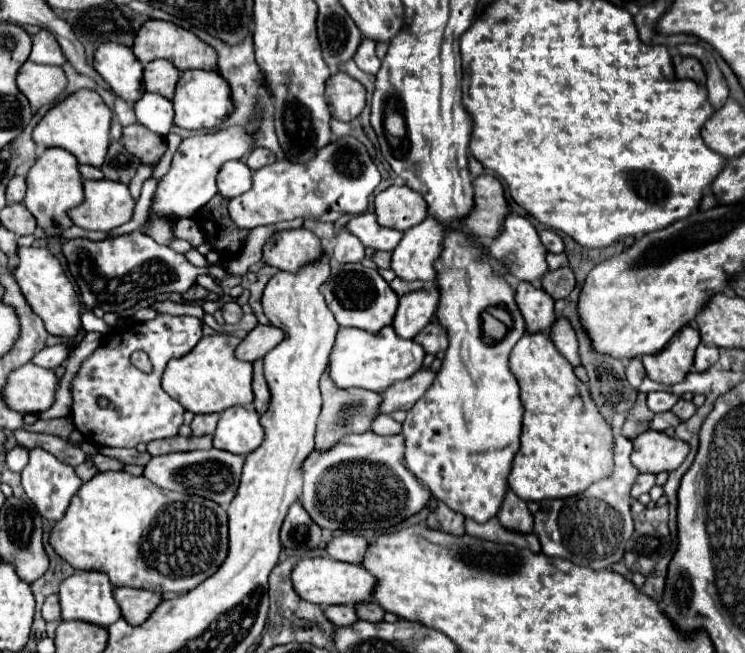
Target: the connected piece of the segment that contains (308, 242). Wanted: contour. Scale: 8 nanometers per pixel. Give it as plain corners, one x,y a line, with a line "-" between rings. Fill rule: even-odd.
305,227
283,229
267,239
263,245
263,263
295,273
305,263
311,263
323,255
321,239

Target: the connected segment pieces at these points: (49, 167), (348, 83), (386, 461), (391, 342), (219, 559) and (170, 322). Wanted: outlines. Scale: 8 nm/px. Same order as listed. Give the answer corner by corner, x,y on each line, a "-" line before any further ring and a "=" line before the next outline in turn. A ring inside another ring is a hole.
45,149
27,173
27,195
23,203
37,219
37,225
45,231
47,239
61,239
61,233
73,225
67,211
83,203
83,179
79,173
77,159
63,149
=
335,73
325,89
333,119
353,121
365,107
365,87
347,73
=
373,431
345,435
327,451
313,451
303,461
303,493
299,503
309,517
329,531
387,531
421,511
431,491
405,467
403,435
381,437
=
341,327
329,357
329,377
339,389
361,387
375,393
383,393
391,383
411,377
421,369
425,351
415,341
399,339
393,327
383,327
377,333
369,333
355,327
=
125,471
97,473
73,495
63,519
51,523
49,543
73,569
97,569
107,573
113,587
131,585
151,591
187,593
211,577
227,557
227,513
215,501
167,491
149,479
=
157,315
151,321
127,321
127,325
115,325
111,327
111,333
103,337
101,345
81,363
81,369
77,371
75,379
71,381
71,419
73,425
95,445
101,447
135,447
139,443
149,443
155,439
167,439
175,437
179,433
179,427
183,425
183,405
169,397
161,387
161,377
165,371
165,365
171,359
187,355
201,339
201,321
197,317
173,317
173,315
-
143,349
151,363
153,373
143,373
135,365
131,365
129,357
133,351
-
99,399
107,399
107,407
99,405

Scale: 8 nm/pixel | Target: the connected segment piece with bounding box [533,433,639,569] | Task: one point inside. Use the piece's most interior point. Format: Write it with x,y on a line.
591,528

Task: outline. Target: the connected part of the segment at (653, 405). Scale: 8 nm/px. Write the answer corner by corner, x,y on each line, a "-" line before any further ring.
655,391
655,393
647,395
647,405
653,413
663,413
663,411
669,411
677,399
679,397
669,391

